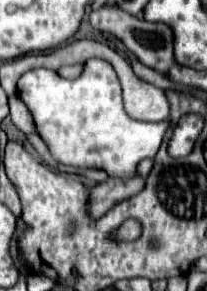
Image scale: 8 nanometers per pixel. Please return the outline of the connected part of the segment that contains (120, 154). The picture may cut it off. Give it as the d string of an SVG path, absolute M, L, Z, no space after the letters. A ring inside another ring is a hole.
M98 57L88 59L82 73L74 81L60 77L52 69L26 71L18 81L20 99L22 93L42 139L60 163L98 167L114 177L132 177L142 159L158 153L170 127L170 121L144 123L128 117L122 107L116 71L108 61Z

